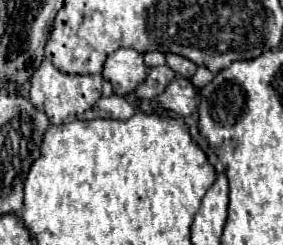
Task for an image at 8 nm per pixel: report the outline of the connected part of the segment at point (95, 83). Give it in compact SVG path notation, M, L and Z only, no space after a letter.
M45 59L41 63L41 67L37 69L37 73L33 73L33 77L31 77L29 101L39 111L45 111L45 115L49 117L49 121L53 125L59 125L71 117L79 117L87 109L91 109L97 103L97 99L101 97L101 83L103 83L103 79L99 73L97 75L65 75L57 67L53 67L53 63L49 59Z

